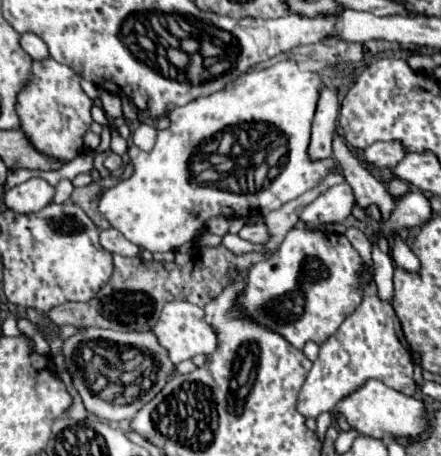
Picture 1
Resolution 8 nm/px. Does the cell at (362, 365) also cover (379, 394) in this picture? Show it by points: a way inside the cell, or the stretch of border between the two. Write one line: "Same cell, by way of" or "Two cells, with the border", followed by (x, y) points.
Two cells, with the border (331, 412), (340, 399), (356, 391), (368, 379), (378, 379), (384, 385), (404, 393), (404, 395), (414, 396)

